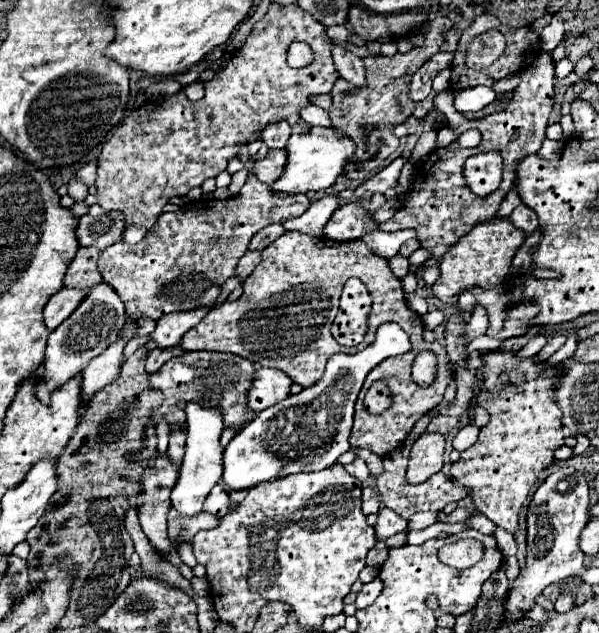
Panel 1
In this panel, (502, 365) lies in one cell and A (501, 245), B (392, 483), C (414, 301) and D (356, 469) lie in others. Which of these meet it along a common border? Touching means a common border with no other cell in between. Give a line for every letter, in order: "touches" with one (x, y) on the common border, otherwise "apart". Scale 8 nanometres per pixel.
A: apart
B: touches (461, 484)
C: apart
D: apart

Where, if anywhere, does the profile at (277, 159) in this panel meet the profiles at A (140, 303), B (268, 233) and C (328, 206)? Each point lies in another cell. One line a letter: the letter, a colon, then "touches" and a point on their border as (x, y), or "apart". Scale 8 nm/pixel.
A: touches (259, 179)
B: apart
C: apart

